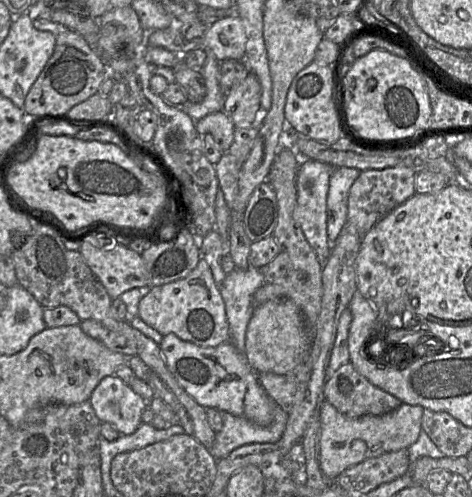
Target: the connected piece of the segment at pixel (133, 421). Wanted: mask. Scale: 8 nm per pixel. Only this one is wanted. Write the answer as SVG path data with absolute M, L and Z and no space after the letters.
M104 377L89 399L101 422L110 423L120 435L134 433L141 422L141 415L148 402L136 394L119 377Z

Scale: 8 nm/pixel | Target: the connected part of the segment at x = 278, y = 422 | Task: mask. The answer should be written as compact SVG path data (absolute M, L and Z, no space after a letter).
M275 405L275 419L267 426L260 426L244 417L234 416L225 411L219 411L223 419L222 429L215 433L215 439L209 448L210 454L220 460L235 449L256 443L277 442L286 427L288 413L279 405Z

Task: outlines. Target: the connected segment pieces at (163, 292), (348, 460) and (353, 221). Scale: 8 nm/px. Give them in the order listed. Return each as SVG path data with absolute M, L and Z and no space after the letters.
M204 259L185 278L152 287L139 302L138 317L162 336L174 334L199 347L217 347L230 341L225 304Z
M322 401L318 409L321 423L319 467L322 474L328 479L337 479L347 468L366 459L407 449L420 435L423 412L424 408L419 405L402 403L394 411L381 416L348 418L329 402Z
M407 167L361 171L349 190L346 224L355 227L358 235L364 236L379 220L416 193L416 174Z

